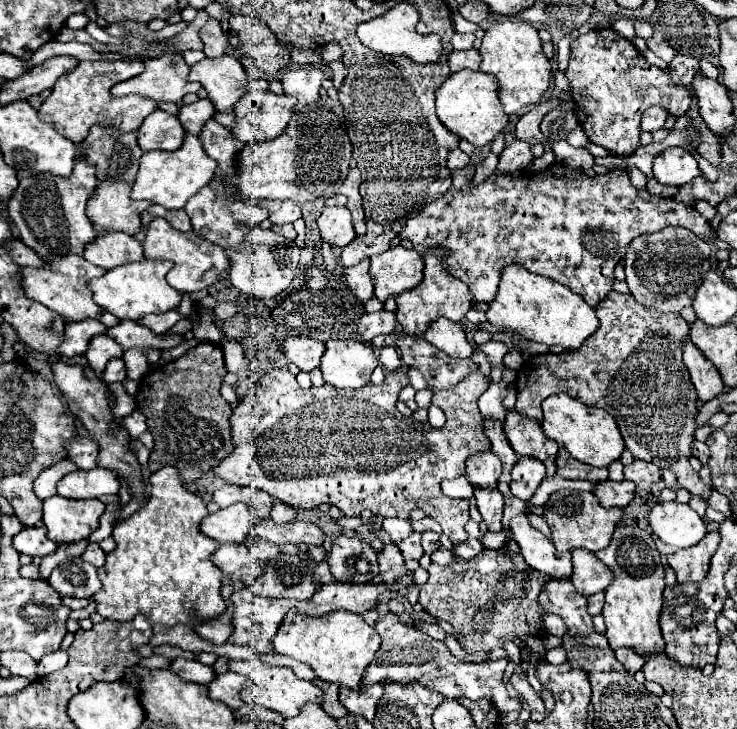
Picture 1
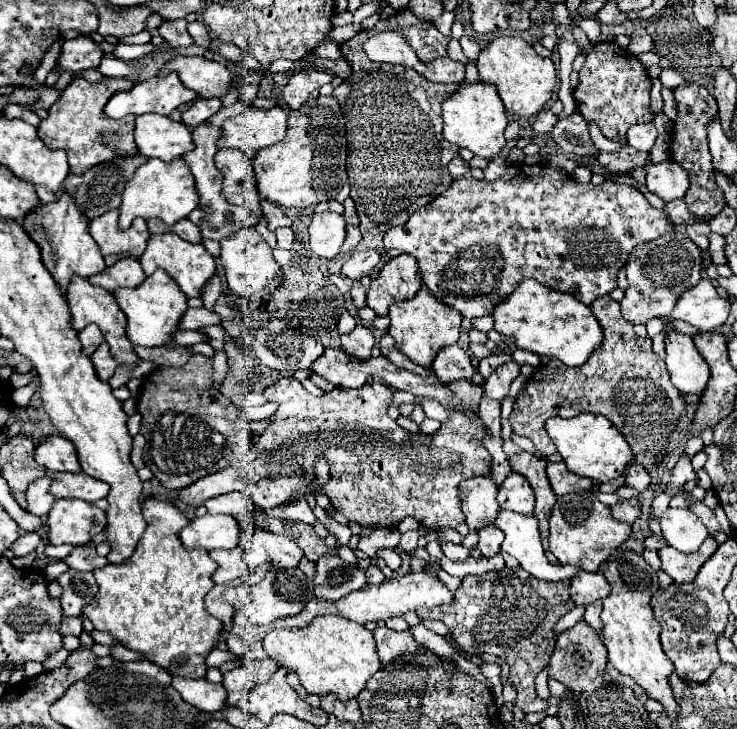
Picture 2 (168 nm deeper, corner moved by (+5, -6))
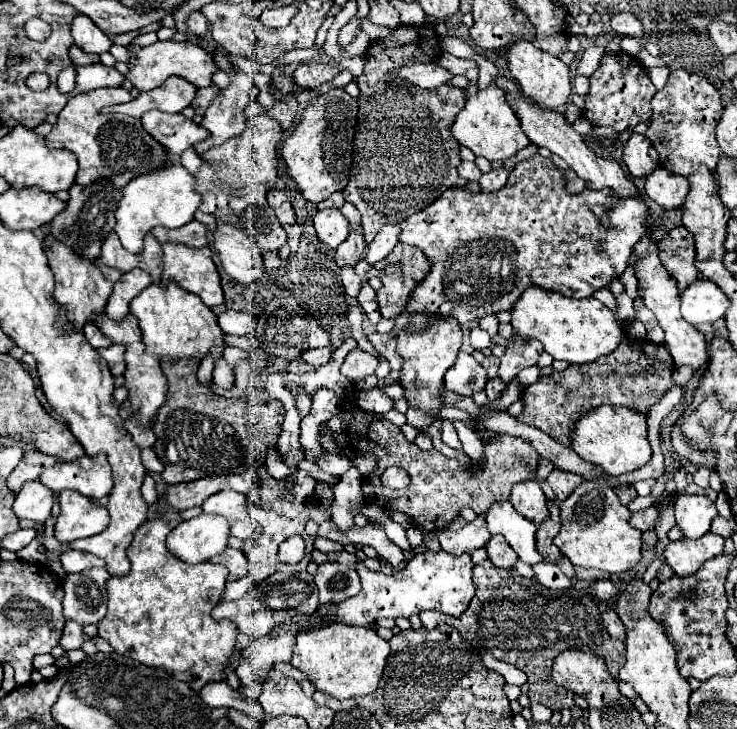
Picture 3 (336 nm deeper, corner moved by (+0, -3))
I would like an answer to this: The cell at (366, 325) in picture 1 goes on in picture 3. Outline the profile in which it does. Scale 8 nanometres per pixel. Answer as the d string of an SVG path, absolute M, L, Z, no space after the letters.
M357 347L357 349L353 349L353 351L347 353L347 357L345 357L343 365L341 365L341 373L347 379L351 379L351 381L361 381L367 375L373 375L375 369L377 369L377 365L379 365L379 361L373 355L365 353L365 351L361 351Z

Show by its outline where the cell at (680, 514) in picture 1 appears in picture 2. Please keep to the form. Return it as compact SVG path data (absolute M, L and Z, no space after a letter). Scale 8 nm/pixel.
M668 508L660 516L660 528L666 542L680 552L696 552L708 536L704 524L690 510L682 508Z

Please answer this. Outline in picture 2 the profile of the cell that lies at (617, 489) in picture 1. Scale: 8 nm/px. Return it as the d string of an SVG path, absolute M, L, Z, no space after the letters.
M630 498L630 500L618 502L616 506L610 506L610 512L612 512L612 518L632 524L636 520L636 516L640 516L640 506L636 500Z

